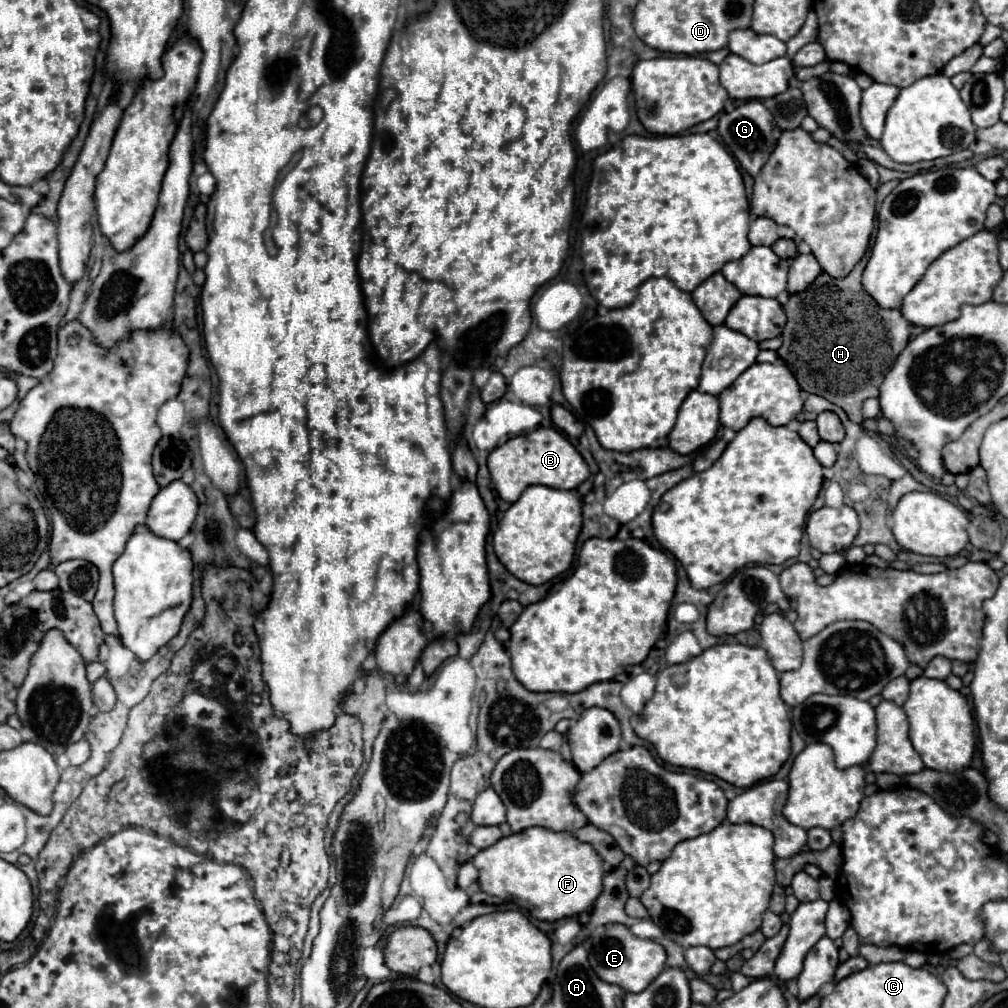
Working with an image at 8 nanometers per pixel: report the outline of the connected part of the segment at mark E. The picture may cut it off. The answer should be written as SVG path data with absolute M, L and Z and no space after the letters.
M606 924L602 930L604 936L596 934L596 944L590 948L590 966L604 982L614 982L626 992L638 992L666 968L666 950L658 942L636 938L624 924Z

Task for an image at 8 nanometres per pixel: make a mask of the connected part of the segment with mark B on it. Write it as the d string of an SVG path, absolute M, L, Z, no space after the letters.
M546 426L510 438L506 444L492 450L488 454L488 466L494 488L506 502L516 502L520 494L532 484L544 484L558 490L576 490L590 476L588 464L570 444L570 440L560 430Z

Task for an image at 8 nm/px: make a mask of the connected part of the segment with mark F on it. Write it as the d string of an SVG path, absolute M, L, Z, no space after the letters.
M532 826L480 850L472 864L480 872L478 884L486 894L514 900L516 904L526 906L538 920L556 922L590 910L602 892L602 858L590 844L580 842L572 832L554 832L542 826Z

